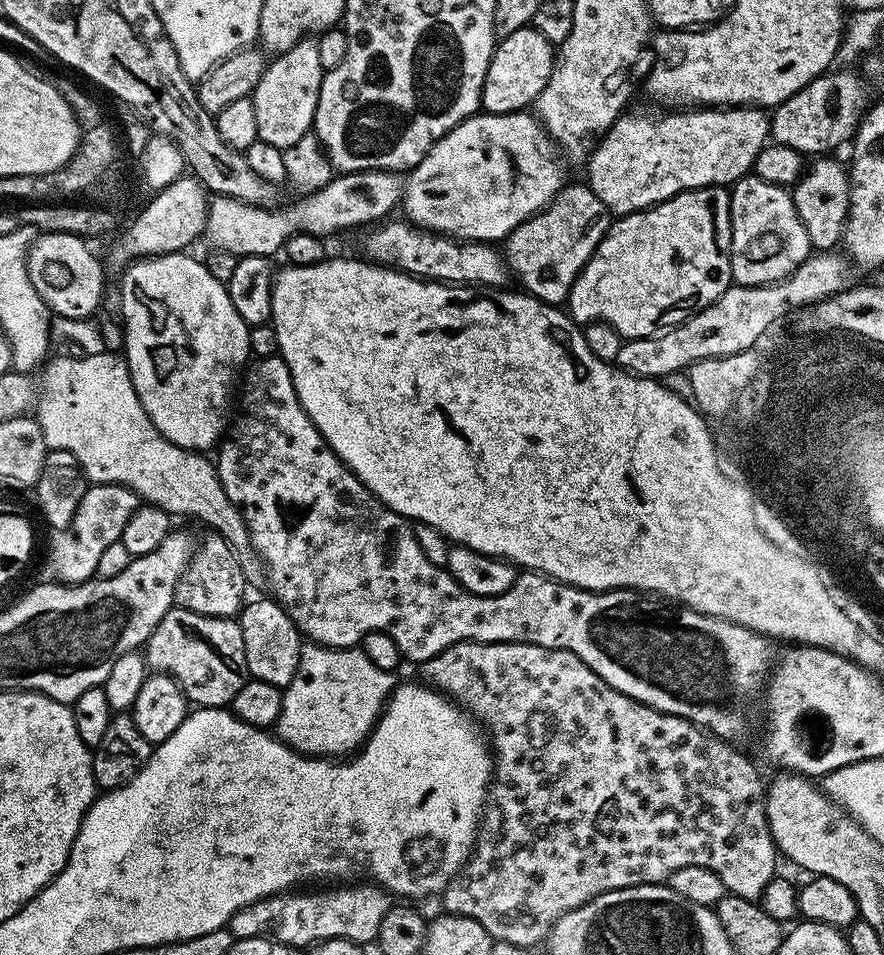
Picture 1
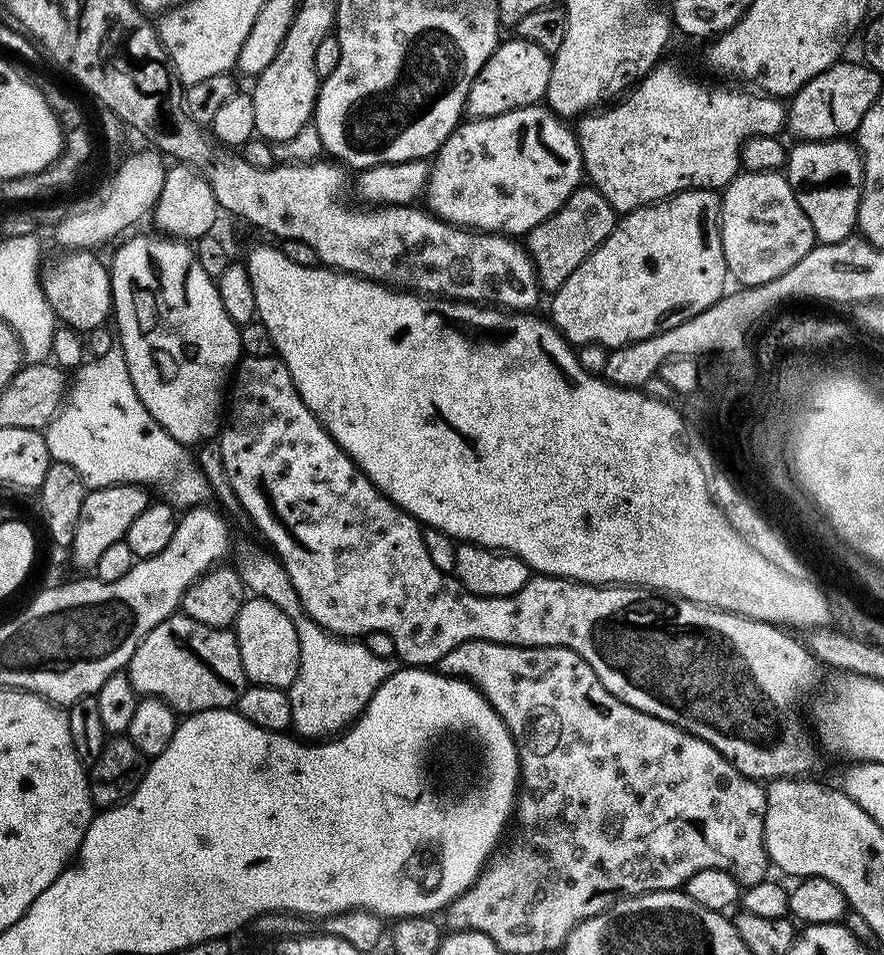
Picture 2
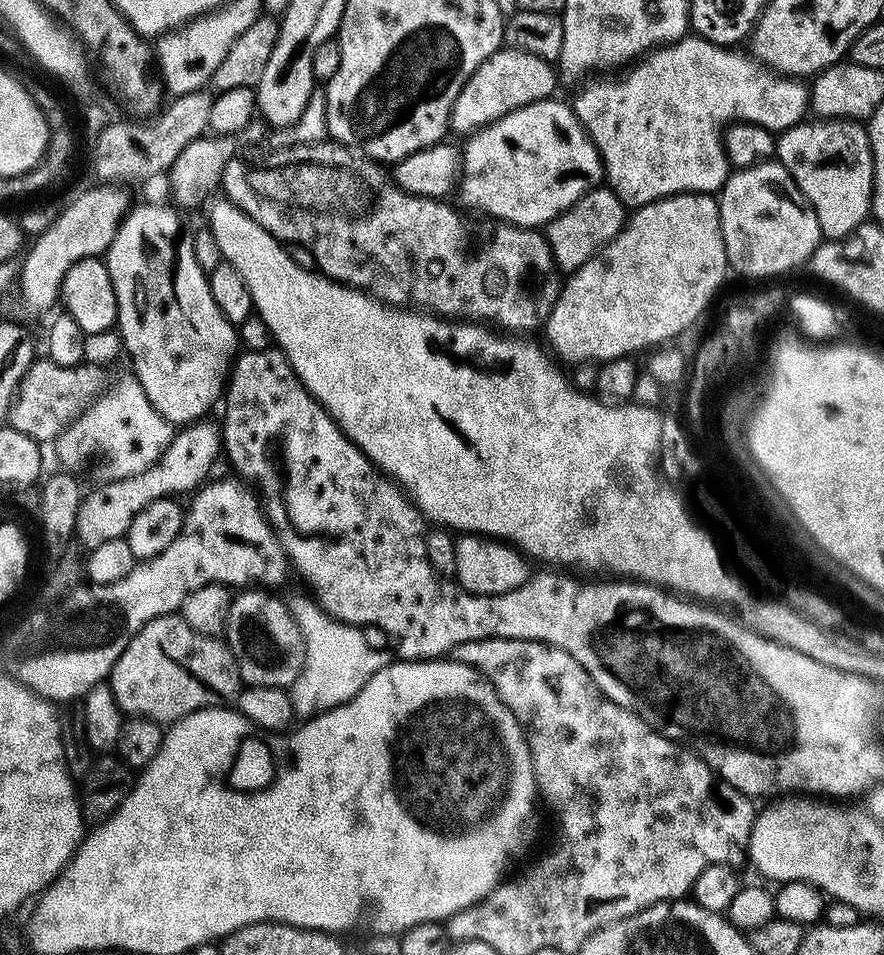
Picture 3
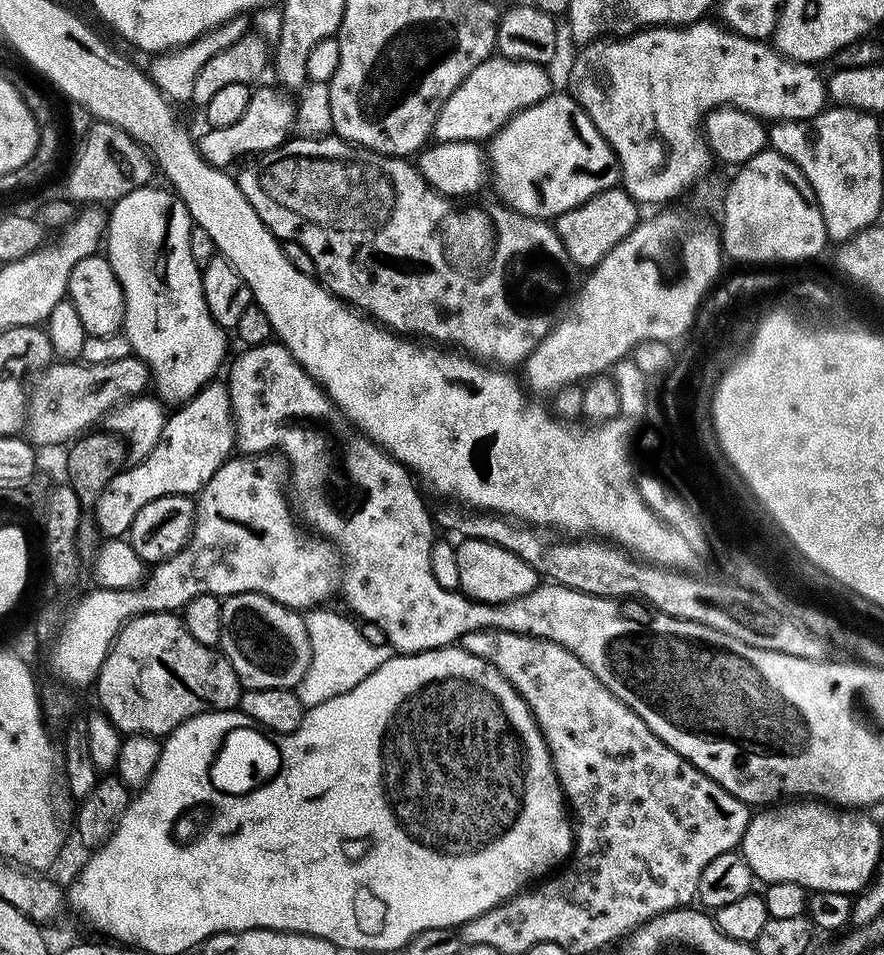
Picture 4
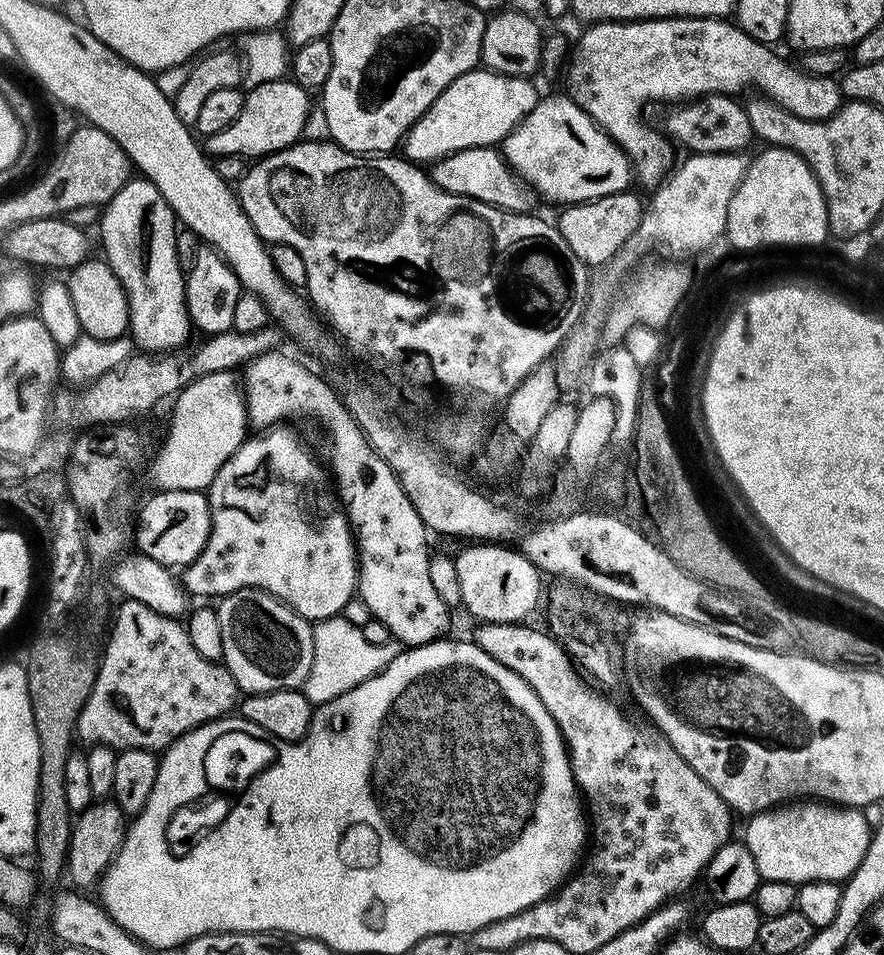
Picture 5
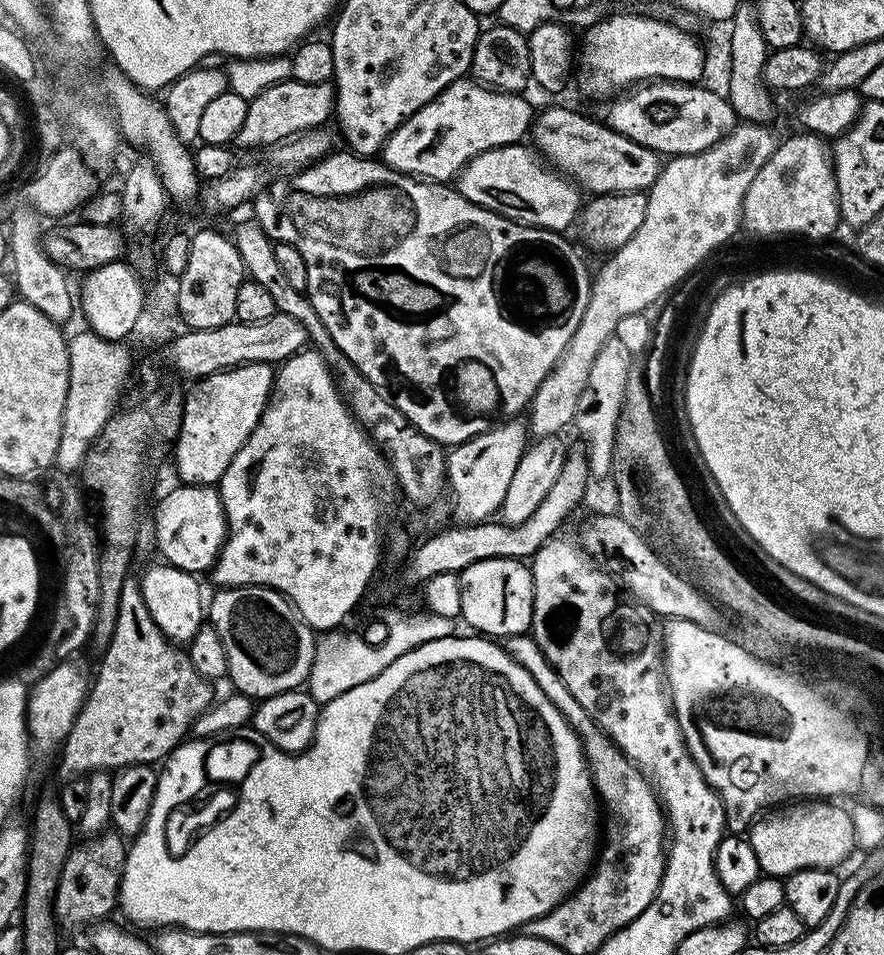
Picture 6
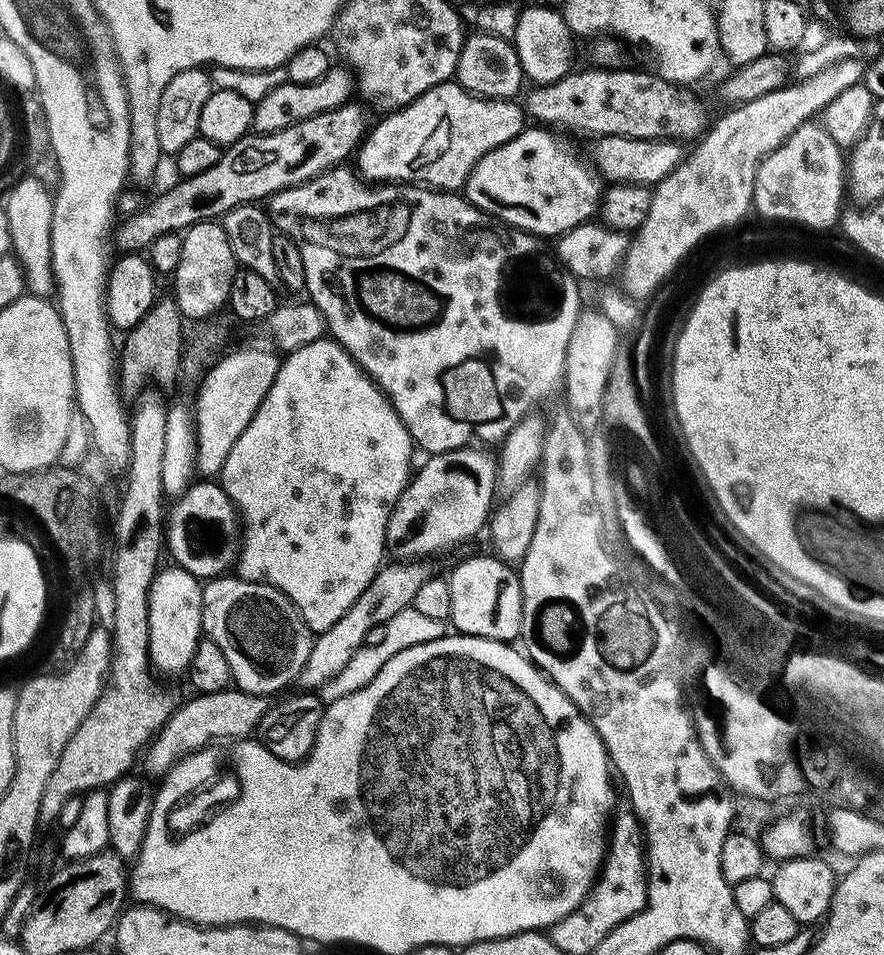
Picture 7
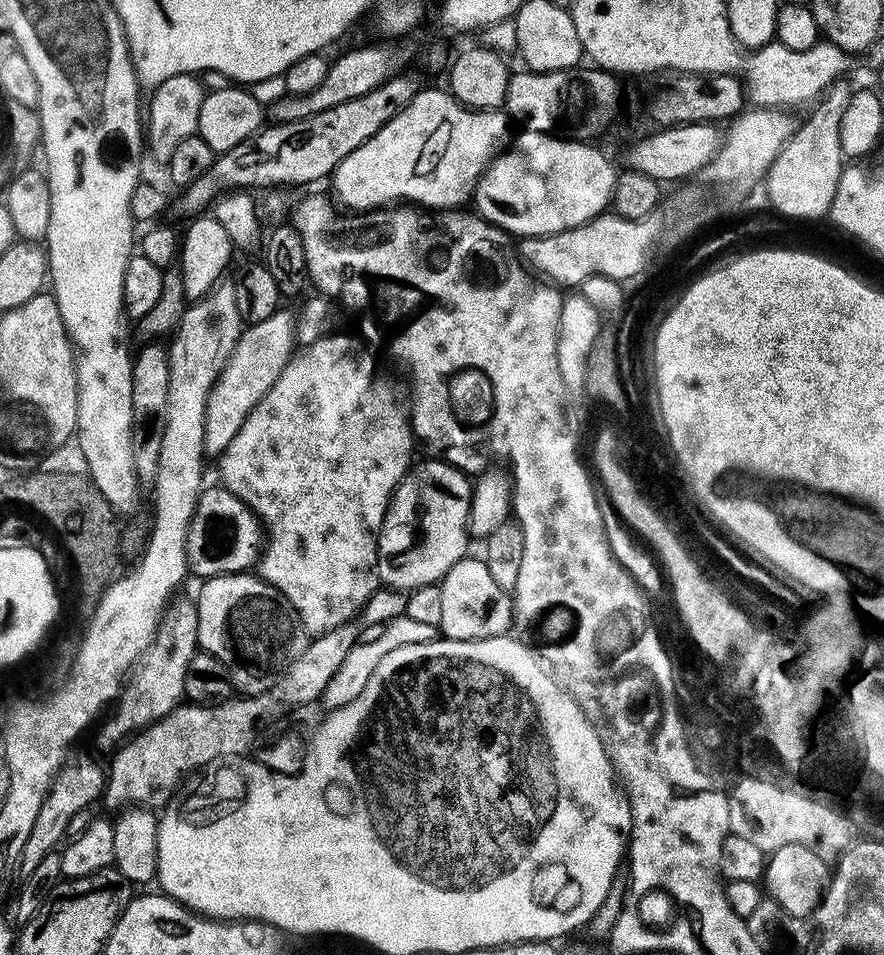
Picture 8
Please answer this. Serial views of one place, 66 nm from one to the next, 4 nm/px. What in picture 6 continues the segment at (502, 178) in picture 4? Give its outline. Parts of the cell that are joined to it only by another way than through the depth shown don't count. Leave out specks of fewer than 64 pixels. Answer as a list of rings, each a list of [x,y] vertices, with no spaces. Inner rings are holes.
[[[548,108],[535,117],[530,129],[530,144],[553,169],[572,181],[576,187],[592,196],[605,196],[611,192],[648,192],[659,177],[662,160],[657,153],[643,148],[638,142],[618,134],[607,123],[591,120],[572,108]]]

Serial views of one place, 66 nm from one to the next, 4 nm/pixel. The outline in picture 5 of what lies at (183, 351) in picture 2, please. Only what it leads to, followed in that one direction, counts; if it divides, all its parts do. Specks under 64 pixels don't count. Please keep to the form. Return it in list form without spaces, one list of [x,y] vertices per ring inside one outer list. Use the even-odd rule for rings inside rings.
[[[132,178],[114,194],[114,198],[103,205],[104,217],[100,220],[100,240],[104,243],[103,255],[128,295],[128,326],[133,341],[145,353],[171,353],[185,347],[194,325],[188,310],[188,295],[184,292],[185,269],[176,253],[178,221],[172,207],[162,198],[158,186],[146,178]]]

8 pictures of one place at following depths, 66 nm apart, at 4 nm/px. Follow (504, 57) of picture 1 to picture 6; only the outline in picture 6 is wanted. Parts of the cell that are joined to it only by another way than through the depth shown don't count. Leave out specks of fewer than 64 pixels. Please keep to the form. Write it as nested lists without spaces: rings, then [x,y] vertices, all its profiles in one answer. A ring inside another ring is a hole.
[[[461,78],[456,80],[450,86],[446,86],[446,90],[442,90],[442,94],[438,94],[431,100],[426,106],[422,106],[422,110],[418,110],[413,116],[406,122],[402,122],[402,126],[398,126],[398,130],[394,130],[392,137],[385,142],[382,149],[383,163],[389,164],[394,170],[399,172],[407,172],[410,176],[417,178],[423,178],[428,182],[448,182],[453,178],[459,176],[462,169],[464,169],[469,160],[473,160],[478,154],[482,154],[486,150],[491,148],[501,148],[507,144],[521,143],[529,135],[530,129],[534,123],[534,111],[532,112],[532,104],[527,100],[527,95],[518,92],[503,92],[497,91],[492,87],[488,87],[485,84],[477,83],[472,78]]]

